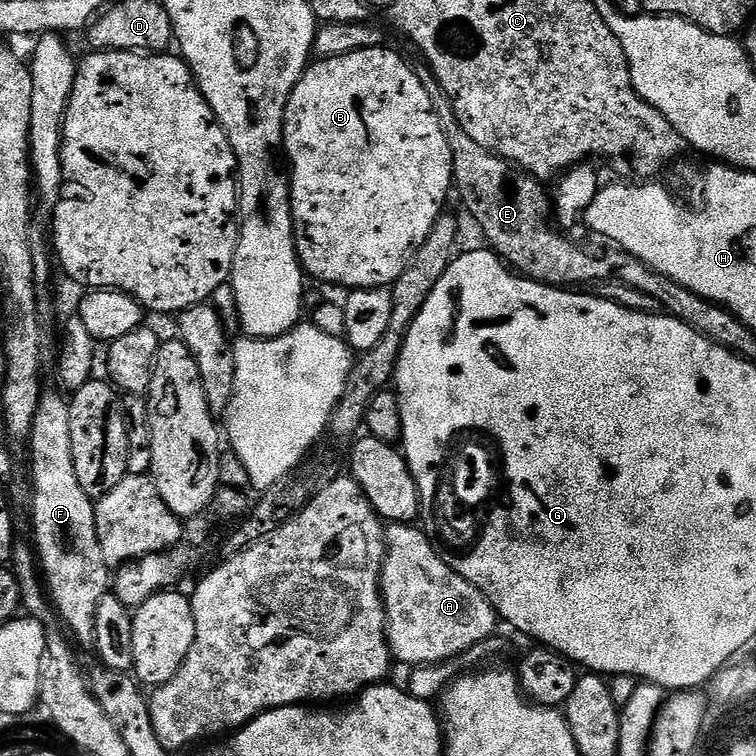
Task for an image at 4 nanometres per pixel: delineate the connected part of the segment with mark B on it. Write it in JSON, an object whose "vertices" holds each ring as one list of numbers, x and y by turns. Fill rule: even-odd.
{"vertices":[[383,46,309,63,300,76,300,81,294,86,284,111,284,150,290,165,292,221,296,227,296,253,300,266,311,279,313,276,324,284,337,284,343,290,388,288,393,284,402,274,402,270,406,270,408,261,422,246,422,242,426,242,430,230,434,230,434,222,445,215,444,203,448,200,448,192,450,196,454,188,450,146,444,128,432,108,430,94,426,94,426,86,422,86,418,74,414,74,411,63]]}

